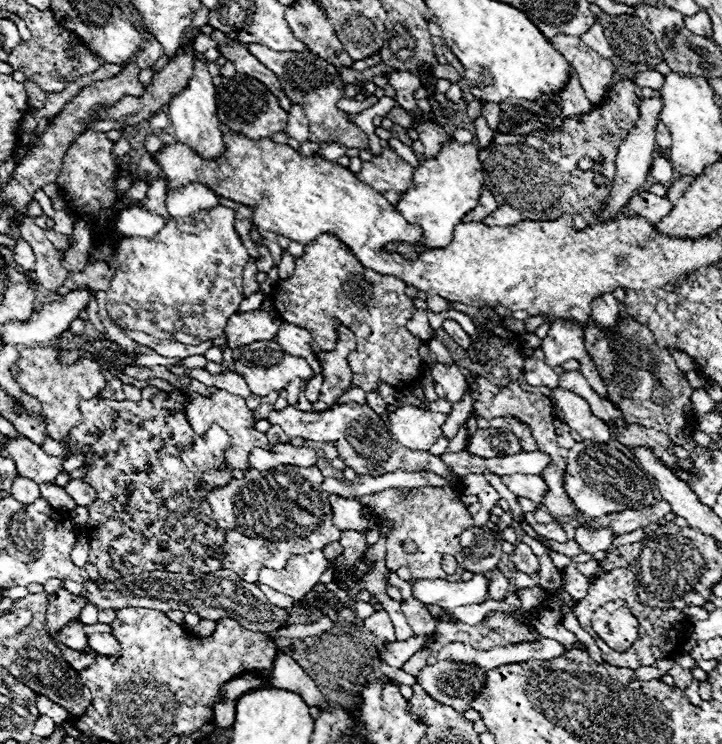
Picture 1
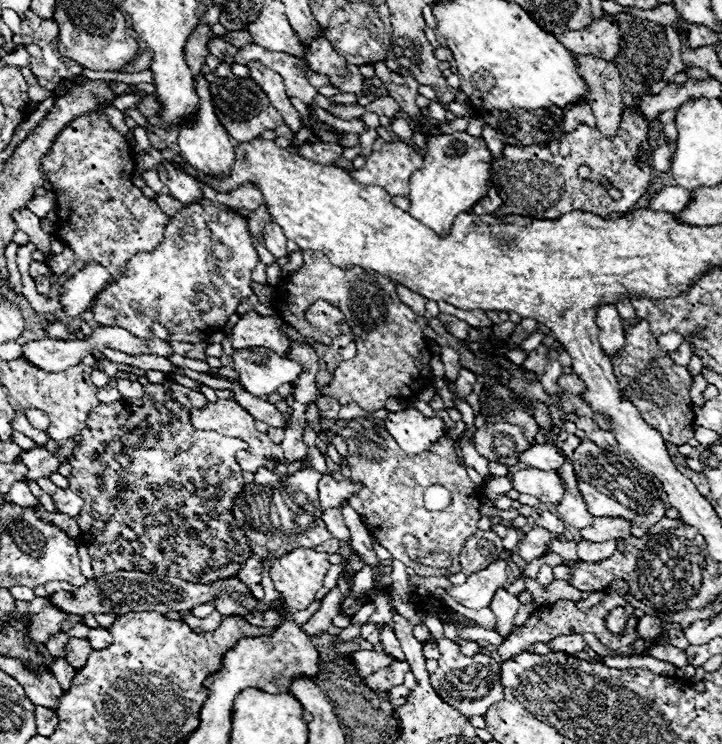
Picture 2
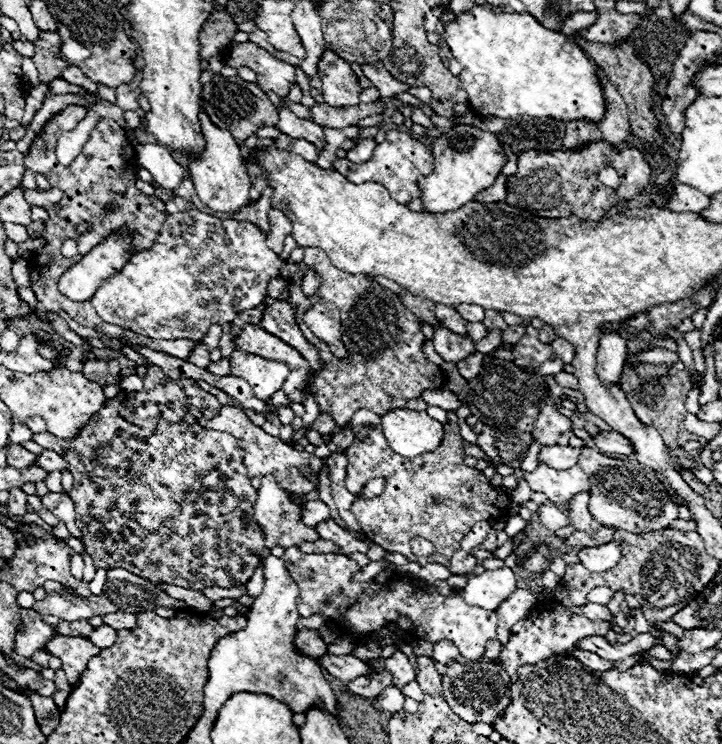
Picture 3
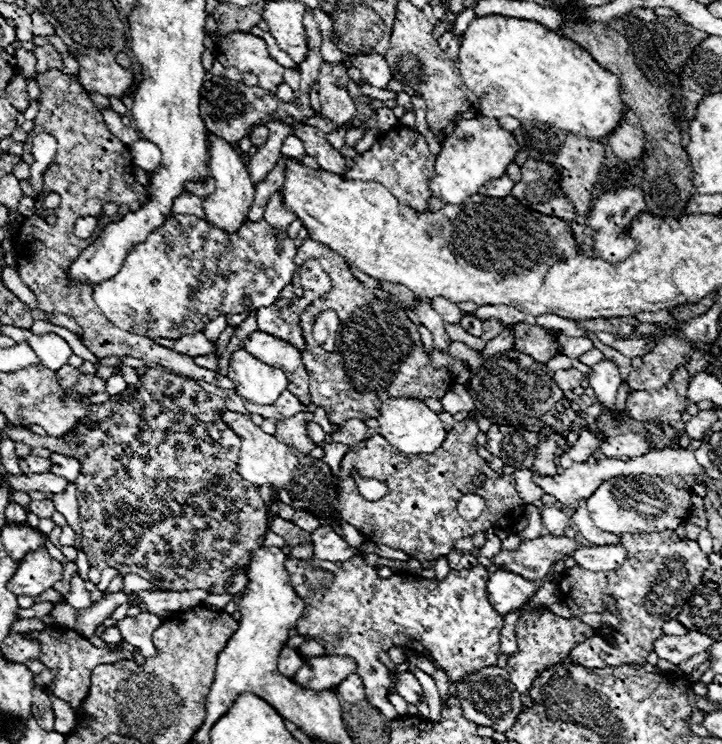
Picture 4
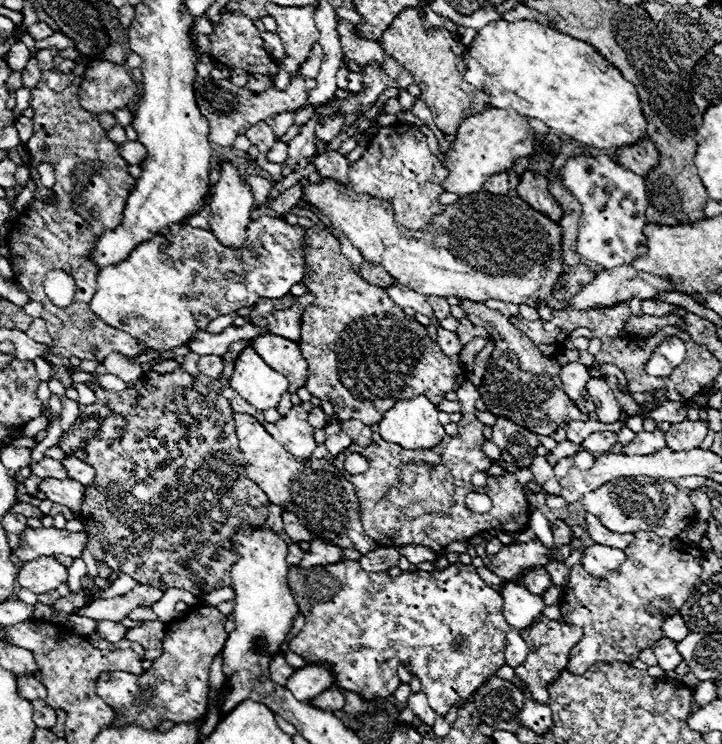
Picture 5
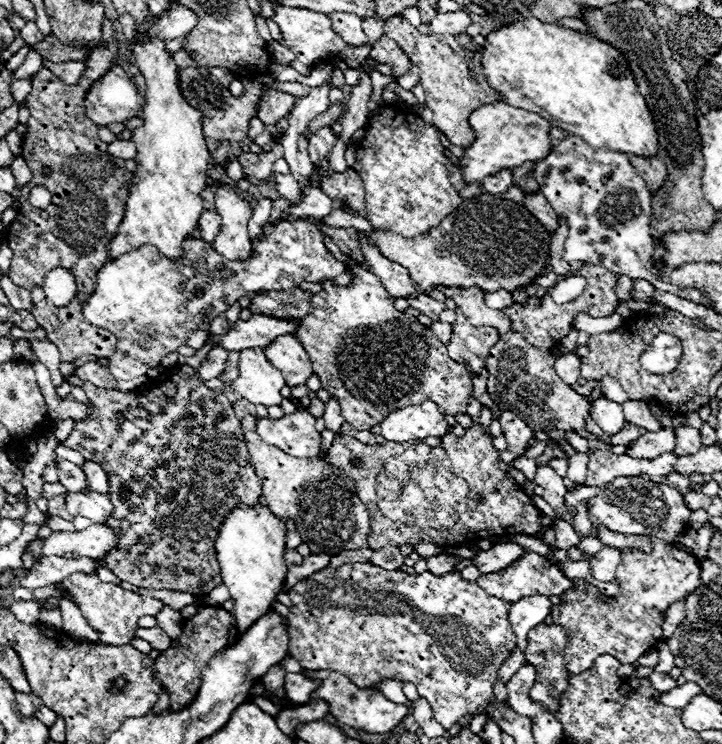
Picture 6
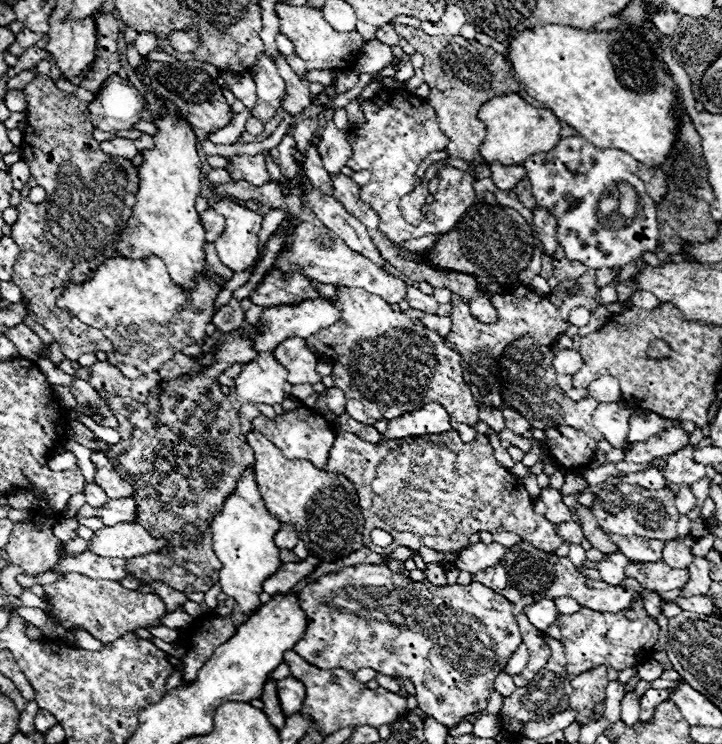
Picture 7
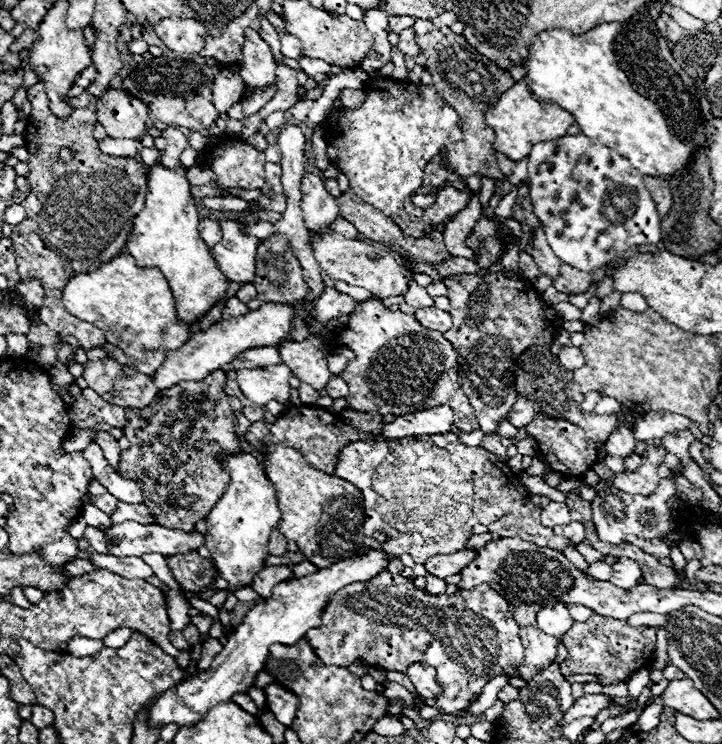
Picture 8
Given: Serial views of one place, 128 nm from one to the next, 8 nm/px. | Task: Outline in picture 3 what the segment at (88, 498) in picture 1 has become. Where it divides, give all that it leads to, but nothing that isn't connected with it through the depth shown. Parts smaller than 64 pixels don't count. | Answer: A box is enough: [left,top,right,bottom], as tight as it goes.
[40,492,82,540]

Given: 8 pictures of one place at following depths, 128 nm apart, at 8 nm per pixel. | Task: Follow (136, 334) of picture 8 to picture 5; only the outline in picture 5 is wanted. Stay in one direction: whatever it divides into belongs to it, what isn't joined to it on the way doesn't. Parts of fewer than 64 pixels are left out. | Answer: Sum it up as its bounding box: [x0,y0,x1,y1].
[90,216,306,384]

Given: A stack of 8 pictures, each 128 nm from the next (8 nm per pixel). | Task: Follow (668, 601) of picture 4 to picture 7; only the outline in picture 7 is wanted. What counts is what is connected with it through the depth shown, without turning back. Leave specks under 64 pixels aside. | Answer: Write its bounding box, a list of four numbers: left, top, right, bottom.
[556,560,688,676]

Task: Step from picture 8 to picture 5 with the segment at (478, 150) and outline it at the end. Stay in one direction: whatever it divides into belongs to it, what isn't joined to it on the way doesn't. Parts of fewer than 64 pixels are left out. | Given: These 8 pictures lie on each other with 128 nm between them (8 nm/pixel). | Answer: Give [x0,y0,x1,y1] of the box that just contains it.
[380,8,490,136]

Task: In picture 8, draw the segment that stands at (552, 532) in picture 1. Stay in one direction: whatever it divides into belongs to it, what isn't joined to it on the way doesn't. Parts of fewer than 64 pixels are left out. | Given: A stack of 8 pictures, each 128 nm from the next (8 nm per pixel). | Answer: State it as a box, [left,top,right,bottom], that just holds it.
[554,522,584,544]

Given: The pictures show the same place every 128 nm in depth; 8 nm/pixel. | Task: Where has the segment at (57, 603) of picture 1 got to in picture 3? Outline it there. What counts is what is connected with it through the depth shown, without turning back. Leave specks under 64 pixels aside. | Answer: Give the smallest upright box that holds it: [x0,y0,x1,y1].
[14,608,56,658]

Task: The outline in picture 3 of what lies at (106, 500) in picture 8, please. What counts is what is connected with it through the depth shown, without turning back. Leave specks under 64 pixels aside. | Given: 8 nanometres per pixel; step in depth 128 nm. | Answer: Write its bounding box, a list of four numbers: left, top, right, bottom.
[8,444,36,468]

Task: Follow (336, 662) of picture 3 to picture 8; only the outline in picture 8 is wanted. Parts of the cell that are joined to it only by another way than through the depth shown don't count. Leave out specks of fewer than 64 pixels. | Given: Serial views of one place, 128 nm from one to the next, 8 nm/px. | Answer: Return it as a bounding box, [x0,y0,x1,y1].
[264,684,298,726]

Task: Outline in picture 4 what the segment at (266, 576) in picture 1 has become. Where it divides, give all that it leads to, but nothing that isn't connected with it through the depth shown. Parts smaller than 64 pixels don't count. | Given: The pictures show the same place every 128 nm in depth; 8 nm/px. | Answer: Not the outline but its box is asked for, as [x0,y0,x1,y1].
[286,556,504,720]

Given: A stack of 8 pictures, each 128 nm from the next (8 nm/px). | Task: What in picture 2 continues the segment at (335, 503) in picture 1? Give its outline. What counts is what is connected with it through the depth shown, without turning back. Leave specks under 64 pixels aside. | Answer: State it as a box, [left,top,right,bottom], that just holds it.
[322,508,350,546]

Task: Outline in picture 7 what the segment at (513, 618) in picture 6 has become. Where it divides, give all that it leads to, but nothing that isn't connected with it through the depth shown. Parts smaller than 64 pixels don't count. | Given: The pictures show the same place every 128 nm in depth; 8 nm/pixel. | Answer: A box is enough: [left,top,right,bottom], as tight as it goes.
[506,600,558,676]

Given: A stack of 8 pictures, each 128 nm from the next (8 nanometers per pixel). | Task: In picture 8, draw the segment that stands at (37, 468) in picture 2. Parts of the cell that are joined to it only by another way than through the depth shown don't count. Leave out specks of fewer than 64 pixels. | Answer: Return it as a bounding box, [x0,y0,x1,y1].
[82,442,144,504]

